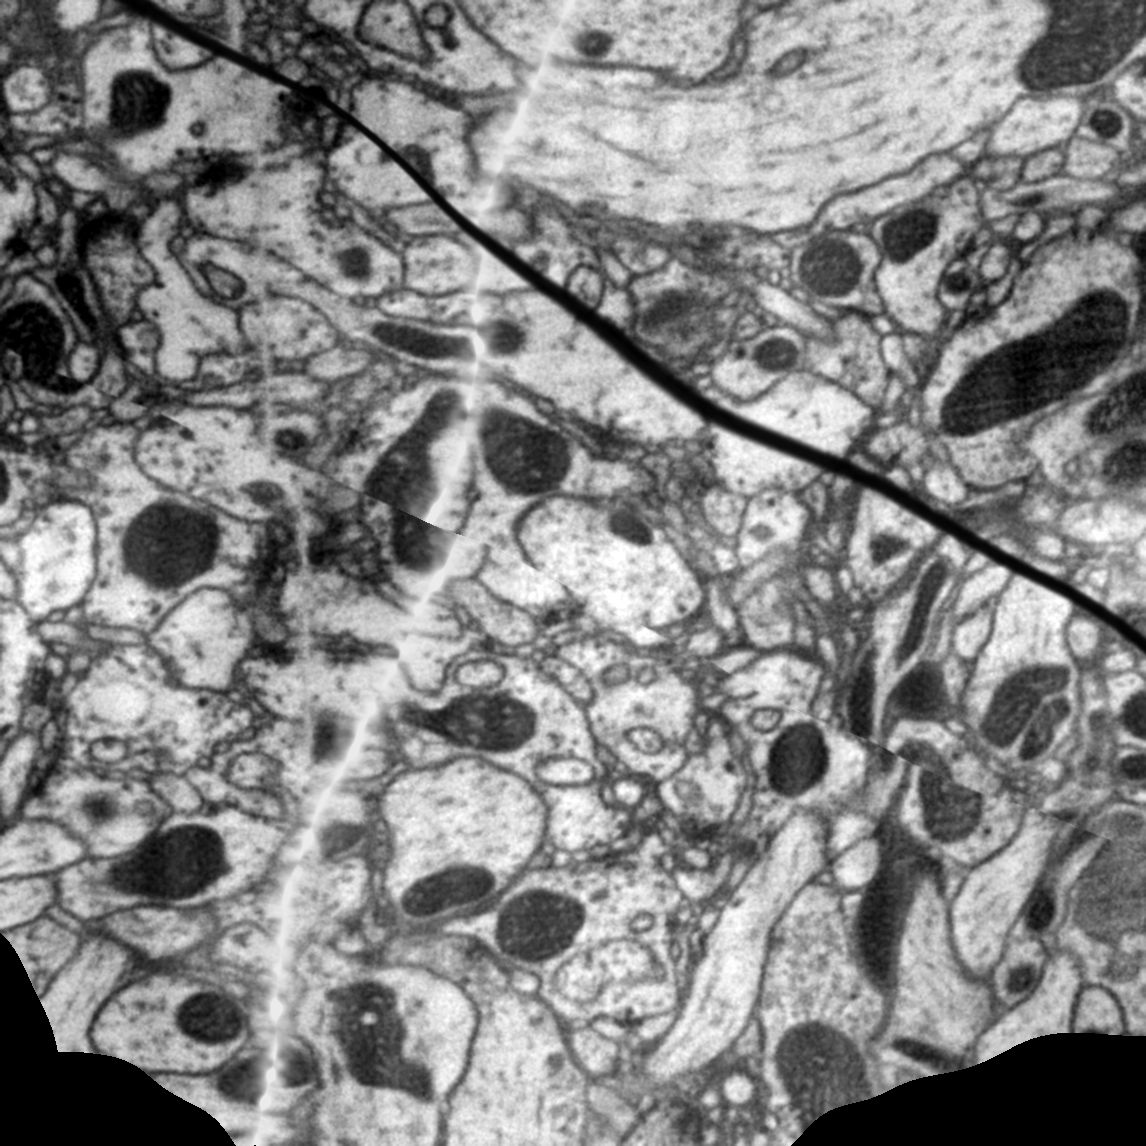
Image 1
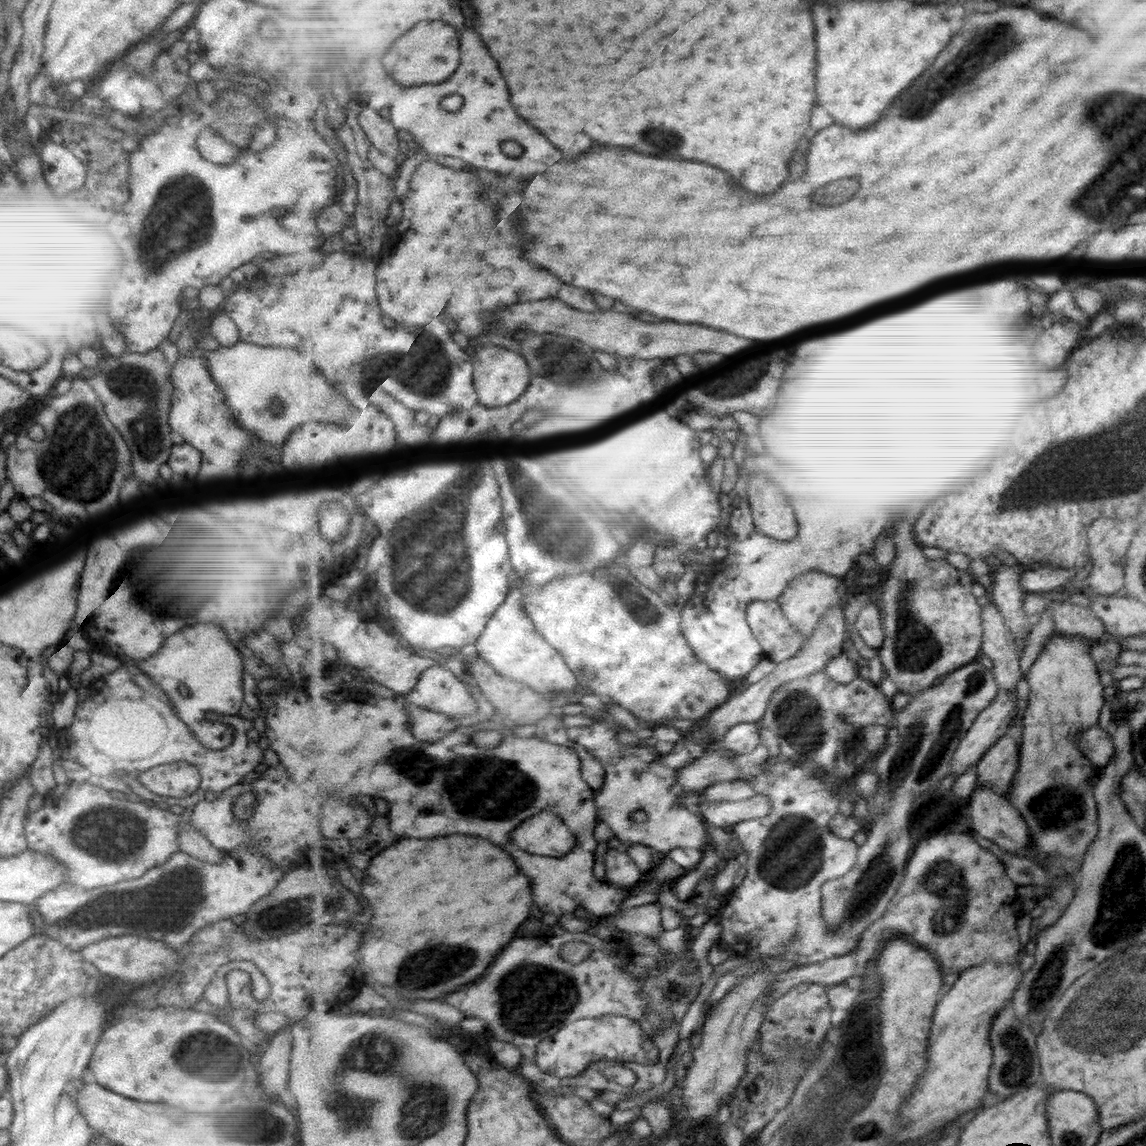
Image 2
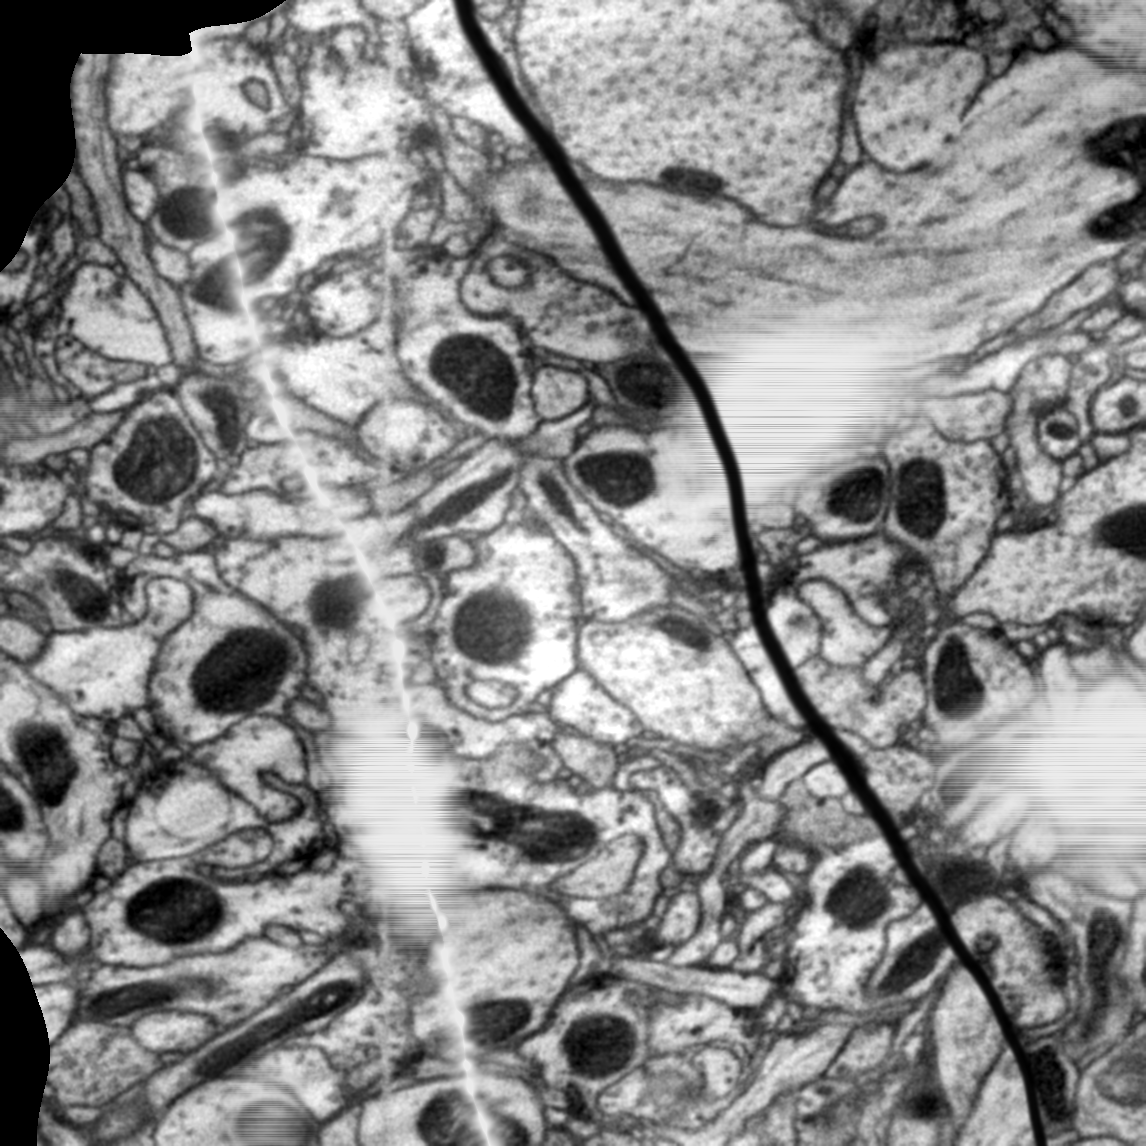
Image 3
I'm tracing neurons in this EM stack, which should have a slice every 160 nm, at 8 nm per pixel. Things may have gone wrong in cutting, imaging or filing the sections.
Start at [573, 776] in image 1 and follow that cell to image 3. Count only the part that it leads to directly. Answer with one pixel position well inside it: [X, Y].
[611, 873]

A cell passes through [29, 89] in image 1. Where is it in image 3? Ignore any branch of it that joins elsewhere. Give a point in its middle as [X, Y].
[142, 197]

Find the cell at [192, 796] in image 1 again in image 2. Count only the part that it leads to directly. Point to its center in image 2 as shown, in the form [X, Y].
[190, 840]

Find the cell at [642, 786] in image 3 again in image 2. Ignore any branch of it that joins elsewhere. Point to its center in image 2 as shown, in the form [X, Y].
[631, 786]

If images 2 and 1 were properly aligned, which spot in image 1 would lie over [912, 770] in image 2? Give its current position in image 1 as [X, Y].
[882, 663]

